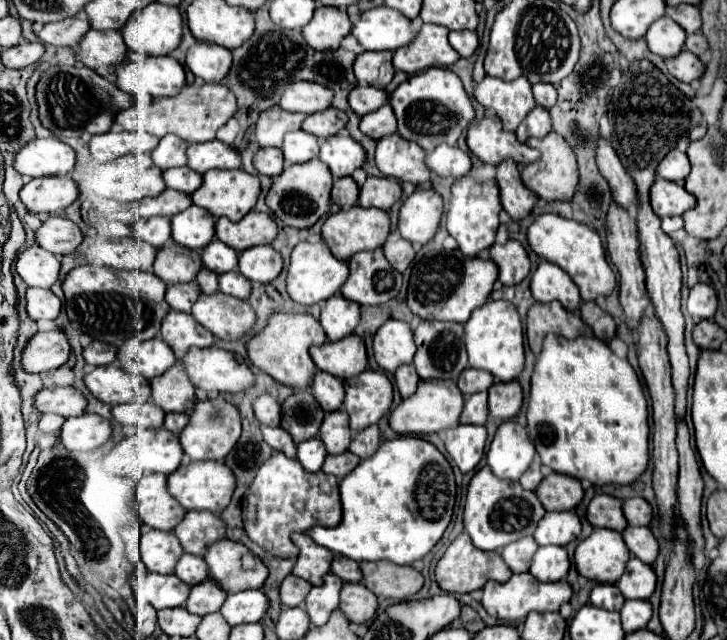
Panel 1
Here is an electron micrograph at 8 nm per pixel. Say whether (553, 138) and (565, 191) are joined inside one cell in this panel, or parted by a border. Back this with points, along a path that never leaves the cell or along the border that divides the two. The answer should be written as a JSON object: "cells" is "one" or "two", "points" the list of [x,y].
{"cells":"one","points":[[563,188]]}

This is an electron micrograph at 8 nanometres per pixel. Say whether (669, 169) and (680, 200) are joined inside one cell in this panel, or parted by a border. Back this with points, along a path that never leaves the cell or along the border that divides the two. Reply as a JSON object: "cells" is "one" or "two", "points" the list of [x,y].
{"cells":"two","points":[[656,176],[660,176],[662,179],[671,182],[676,182],[680,185],[684,185]]}

